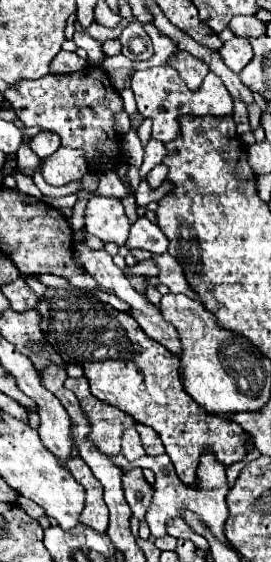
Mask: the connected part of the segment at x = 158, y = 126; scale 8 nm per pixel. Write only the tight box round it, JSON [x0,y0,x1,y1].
[132,67,232,143]

